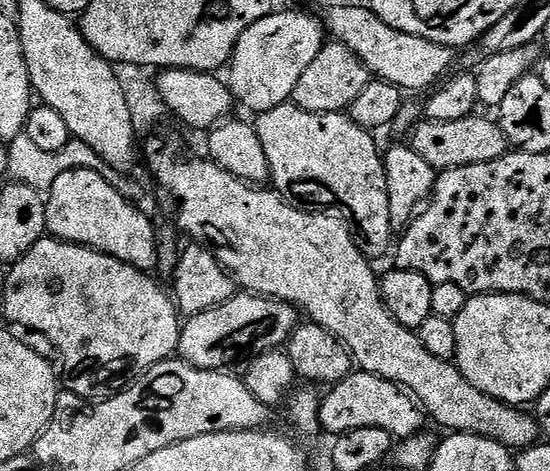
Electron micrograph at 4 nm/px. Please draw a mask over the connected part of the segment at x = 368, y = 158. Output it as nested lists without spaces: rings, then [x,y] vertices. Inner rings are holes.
[[[294,103],[259,114],[254,124],[270,163],[271,184],[285,201],[328,215],[352,213],[350,228],[365,255],[373,255],[387,243],[393,228],[384,158],[369,130],[354,123],[347,112],[311,113]]]

